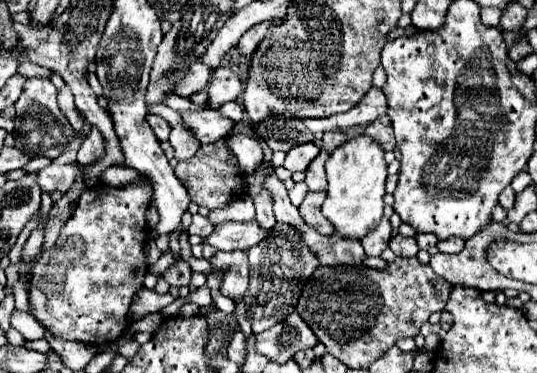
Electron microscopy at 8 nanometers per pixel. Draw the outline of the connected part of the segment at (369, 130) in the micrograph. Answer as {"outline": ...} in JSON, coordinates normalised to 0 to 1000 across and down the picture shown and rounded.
{"outline":[[[706,311],[698,327],[691,327],[683,343],[680,343],[680,365],[695,370],[698,381],[706,381],[706,391],[724,408],[724,402],[736,402],[736,365],[732,365],[732,349],[728,349],[728,322],[724,311]]]}

